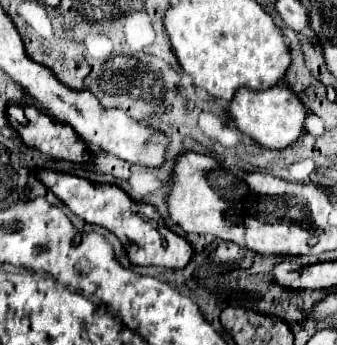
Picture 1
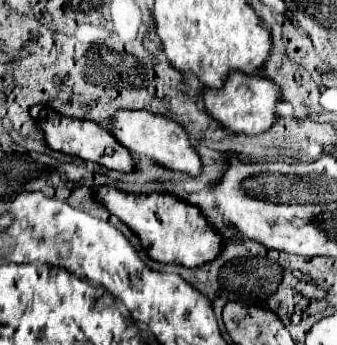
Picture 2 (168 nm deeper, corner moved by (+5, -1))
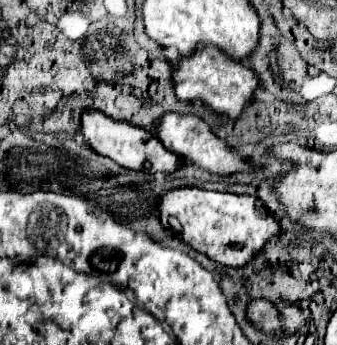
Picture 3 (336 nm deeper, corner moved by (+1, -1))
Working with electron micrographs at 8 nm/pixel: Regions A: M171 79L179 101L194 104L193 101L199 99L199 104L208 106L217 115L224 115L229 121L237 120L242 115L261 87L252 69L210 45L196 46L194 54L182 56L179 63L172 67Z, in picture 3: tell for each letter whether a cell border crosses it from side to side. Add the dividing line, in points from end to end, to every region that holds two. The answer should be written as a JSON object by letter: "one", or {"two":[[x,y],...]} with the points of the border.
{"A":"one"}

